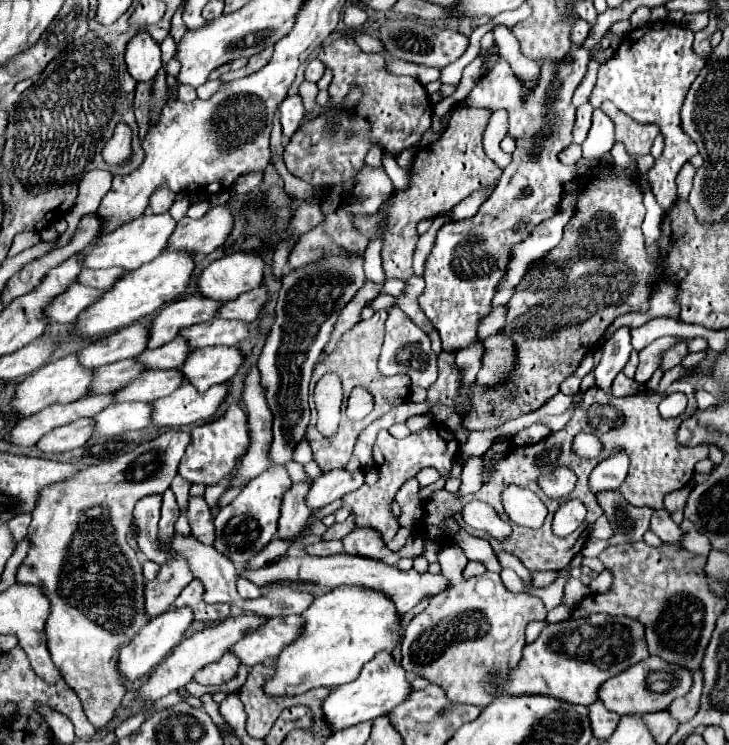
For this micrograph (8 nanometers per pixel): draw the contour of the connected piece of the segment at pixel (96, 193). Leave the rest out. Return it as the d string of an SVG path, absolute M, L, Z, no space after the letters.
M90 170L84 178L80 178L78 198L74 202L74 208L66 214L68 230L62 234L58 246L66 244L70 240L70 236L74 234L74 230L84 214L90 214L100 206L102 198L110 190L110 182L112 182L112 174L108 170Z

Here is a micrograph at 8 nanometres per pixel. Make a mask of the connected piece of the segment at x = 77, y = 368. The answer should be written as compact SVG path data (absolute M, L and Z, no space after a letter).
M70 354L64 356L60 360L54 360L46 366L42 366L40 370L32 372L16 390L12 406L22 414L22 416L30 416L40 412L42 408L50 406L50 404L68 404L72 400L78 400L82 396L86 396L92 388L92 378L94 378L94 370L84 370L78 362L78 354Z

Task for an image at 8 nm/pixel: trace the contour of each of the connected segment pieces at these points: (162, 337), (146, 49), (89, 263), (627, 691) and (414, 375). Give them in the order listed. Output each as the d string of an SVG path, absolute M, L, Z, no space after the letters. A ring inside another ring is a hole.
M192 294L182 300L176 300L164 306L158 316L150 324L150 340L148 348L160 348L176 338L184 326L194 326L200 322L208 322L210 318L218 316L222 302L212 298L204 298L202 294Z
M144 32L134 36L126 46L126 66L136 82L152 82L162 66L160 46Z
M166 212L166 214L142 214L140 218L120 226L112 234L100 236L96 242L96 248L84 258L86 268L112 268L120 266L124 270L136 270L146 262L152 262L156 256L160 256L166 246L168 238L172 236L172 230L176 230L176 220Z
M648 656L636 666L630 666L628 670L620 672L618 676L606 680L600 690L598 698L604 702L604 706L620 716L624 714L648 714L648 712L660 712L670 706L674 698L684 696L692 686L692 672L684 670L682 666L664 662L662 658Z
M392 308L388 312L388 322L385 327L385 339L379 356L378 368L384 376L394 374L408 374L412 380L416 380L416 386L428 388L436 380L436 356L430 348L430 338L408 318L406 312L400 308ZM399 354L400 355L396 355Z

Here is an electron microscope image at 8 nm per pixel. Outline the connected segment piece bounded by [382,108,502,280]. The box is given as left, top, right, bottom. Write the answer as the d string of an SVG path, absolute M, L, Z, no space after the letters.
M456 108L442 138L416 152L412 168L418 170L410 172L410 188L394 192L386 210L386 230L382 234L382 264L386 278L408 280L414 274L412 258L418 242L416 224L420 220L446 214L474 190L497 184L502 170L486 156L482 144L482 134L490 118L488 114L492 114L492 110Z

